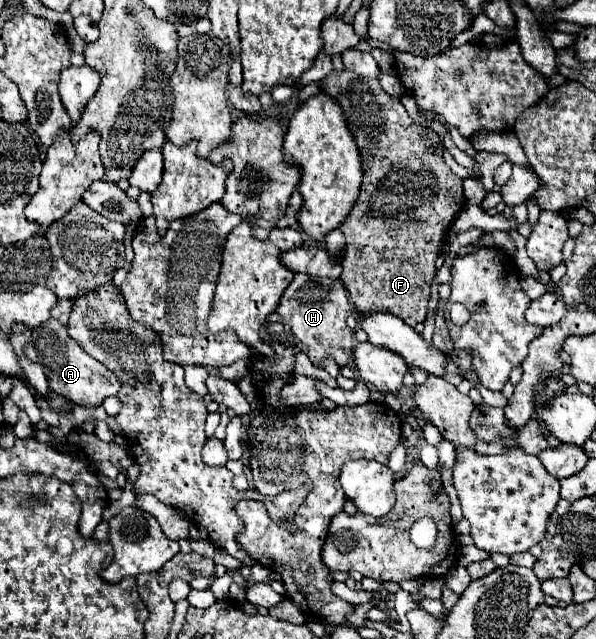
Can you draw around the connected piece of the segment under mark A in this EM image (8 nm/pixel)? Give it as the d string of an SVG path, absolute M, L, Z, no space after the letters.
M49 319L37 329L33 329L33 347L37 351L37 361L45 369L49 389L67 397L69 401L91 407L91 405L101 405L105 397L119 393L121 383L117 381L117 377L109 373L109 369L105 369L97 359L87 355L83 347L69 337L67 327L61 321Z

